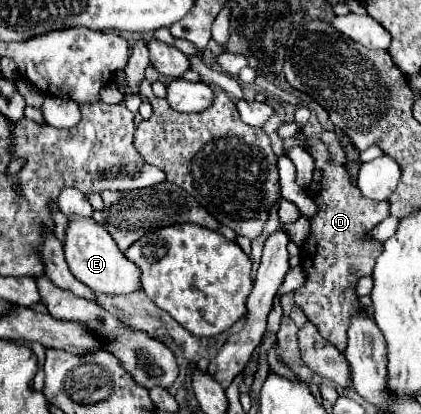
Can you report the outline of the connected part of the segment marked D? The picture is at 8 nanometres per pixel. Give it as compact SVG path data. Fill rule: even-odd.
M312 141L310 153L316 159L316 171L314 181L308 187L308 195L316 199L318 215L312 219L312 233L302 247L302 267L308 279L294 293L294 301L298 307L302 307L308 321L316 325L320 335L330 341L338 351L344 351L348 343L346 333L352 317L366 313L372 319L372 309L360 303L354 289L360 277L372 275L376 257L382 251L382 245L368 241L384 243L388 237L394 235L398 219L388 217L388 201L372 201L360 193L360 189L350 181L346 169L330 161L328 149L322 141ZM374 225L376 229L372 229ZM364 237L368 241L364 241Z

